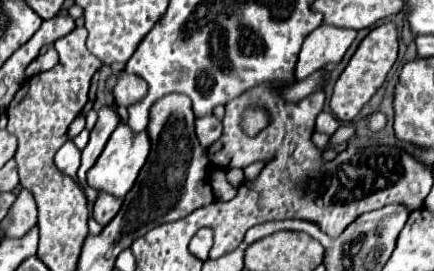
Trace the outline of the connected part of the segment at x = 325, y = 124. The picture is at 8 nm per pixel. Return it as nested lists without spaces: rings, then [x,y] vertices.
[[[322,111],[316,118],[314,130],[328,135],[334,134],[337,130],[336,118],[330,112]]]

